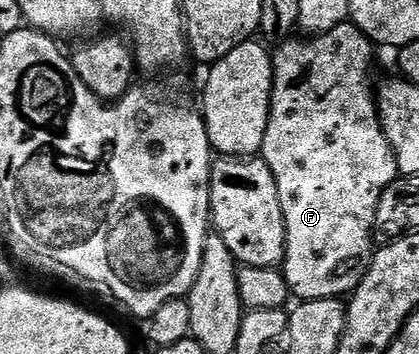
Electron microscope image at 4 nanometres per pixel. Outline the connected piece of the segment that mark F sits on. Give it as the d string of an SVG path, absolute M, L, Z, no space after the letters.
M349 21L323 35L291 37L279 47L282 48L272 55L274 84L260 158L272 169L272 177L276 177L280 209L286 222L286 257L280 270L295 300L342 299L358 288L370 267L378 202L384 189L400 175L378 119L372 83L370 87L370 66L374 63L376 47Z

